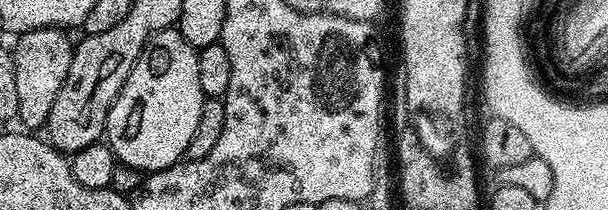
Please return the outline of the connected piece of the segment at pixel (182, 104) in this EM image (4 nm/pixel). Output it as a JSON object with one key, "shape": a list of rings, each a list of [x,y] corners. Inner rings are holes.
{"shape":[[[178,27],[161,30],[147,43],[107,115],[105,140],[118,163],[150,174],[186,157],[205,99],[197,79],[198,57],[197,49],[185,42]]]}

